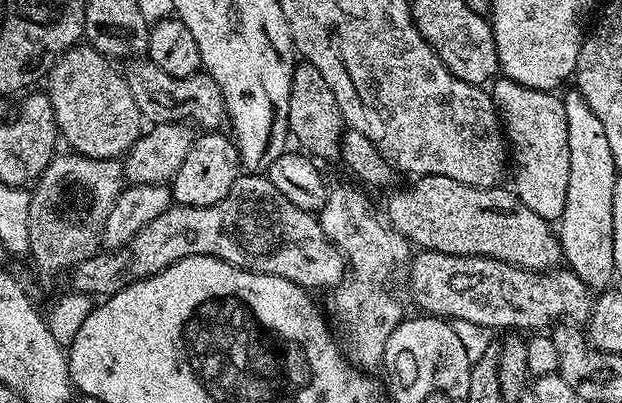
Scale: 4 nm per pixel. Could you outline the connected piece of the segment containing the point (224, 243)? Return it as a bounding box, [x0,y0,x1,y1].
[80,173,346,297]

